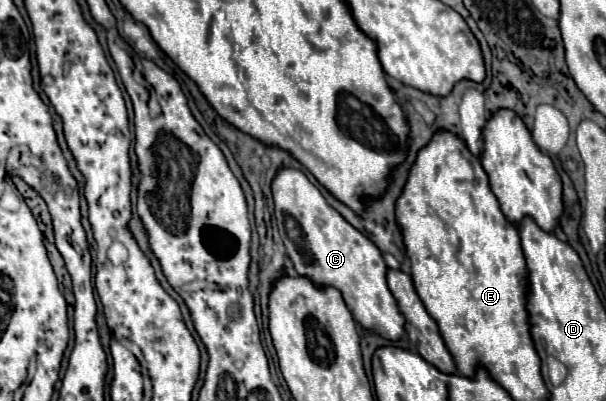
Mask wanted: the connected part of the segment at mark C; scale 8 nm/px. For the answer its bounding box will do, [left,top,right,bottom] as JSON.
[272,169,404,341]

